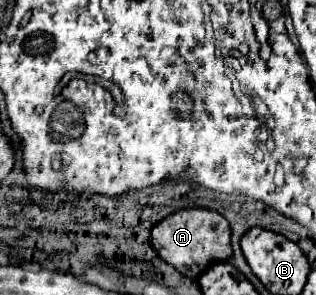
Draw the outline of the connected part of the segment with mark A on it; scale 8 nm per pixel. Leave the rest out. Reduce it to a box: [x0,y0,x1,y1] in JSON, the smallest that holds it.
[152,206,232,278]

